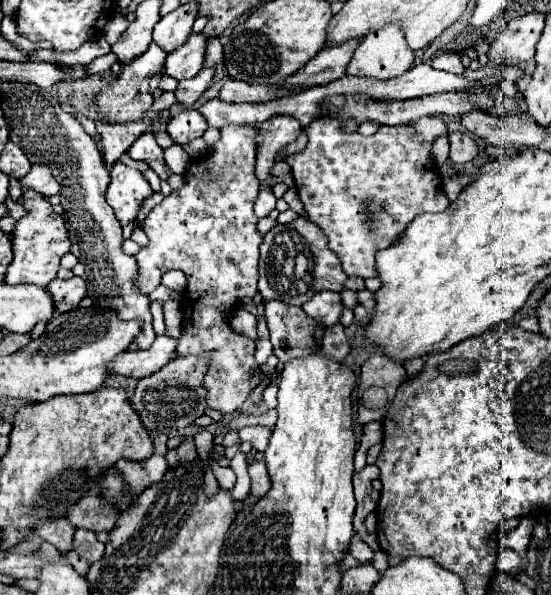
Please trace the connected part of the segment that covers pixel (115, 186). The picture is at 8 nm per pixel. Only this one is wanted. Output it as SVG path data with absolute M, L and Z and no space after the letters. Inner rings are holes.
M119 161L111 167L111 183L107 187L105 199L121 225L135 221L143 201L151 195L153 189L139 169L131 169Z

